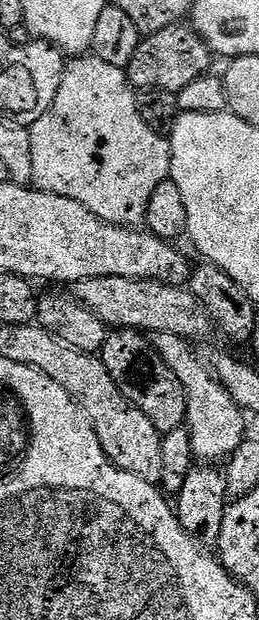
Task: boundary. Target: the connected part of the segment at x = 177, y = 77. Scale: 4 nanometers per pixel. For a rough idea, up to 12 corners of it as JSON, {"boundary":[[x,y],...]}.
{"boundary":[[193,27],[145,37],[130,63],[135,89],[176,94],[211,71]]}

